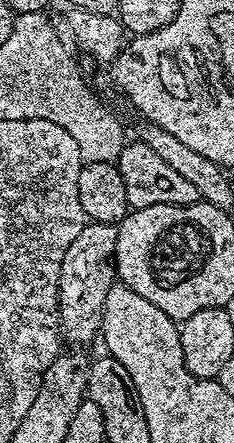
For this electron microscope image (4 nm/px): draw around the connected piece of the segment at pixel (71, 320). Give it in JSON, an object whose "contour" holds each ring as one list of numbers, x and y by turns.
{"contour":[[90,221,64,255,58,284,58,327,61,340,70,344,67,346,86,347,82,345,101,334,104,299,108,299,108,291,112,291,116,284,114,256,117,239,118,225]]}

